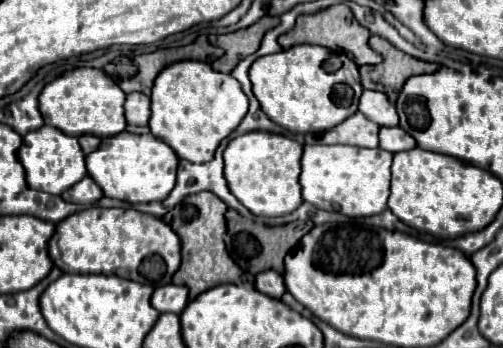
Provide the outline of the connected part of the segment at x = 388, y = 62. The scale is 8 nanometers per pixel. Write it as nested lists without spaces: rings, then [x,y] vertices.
[[[371,36],[369,44],[375,52],[383,56],[383,62],[377,66],[361,66],[361,82],[365,90],[379,90],[385,92],[389,102],[395,102],[399,96],[399,90],[403,88],[405,80],[415,74],[431,74],[439,68],[435,62],[423,62],[417,60],[401,50],[397,50],[391,42],[387,42],[381,36]]]

